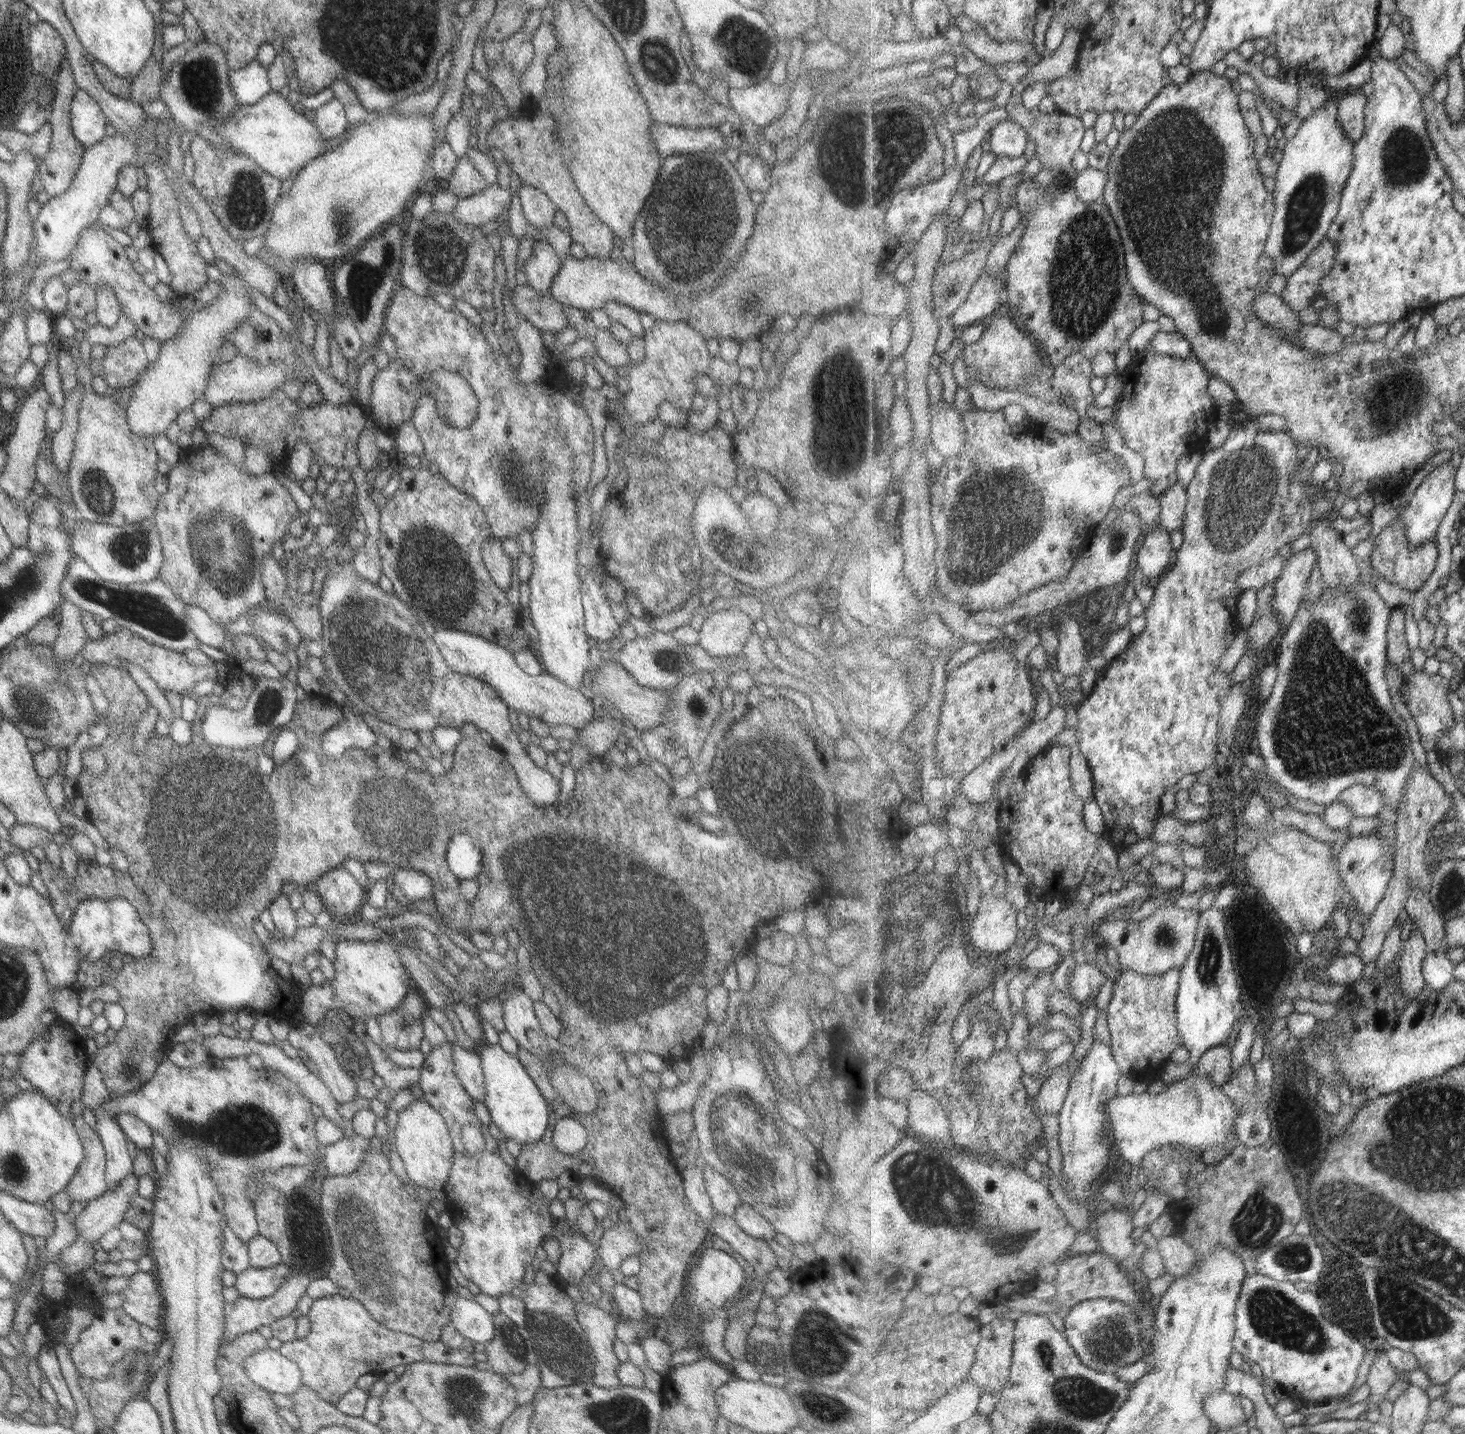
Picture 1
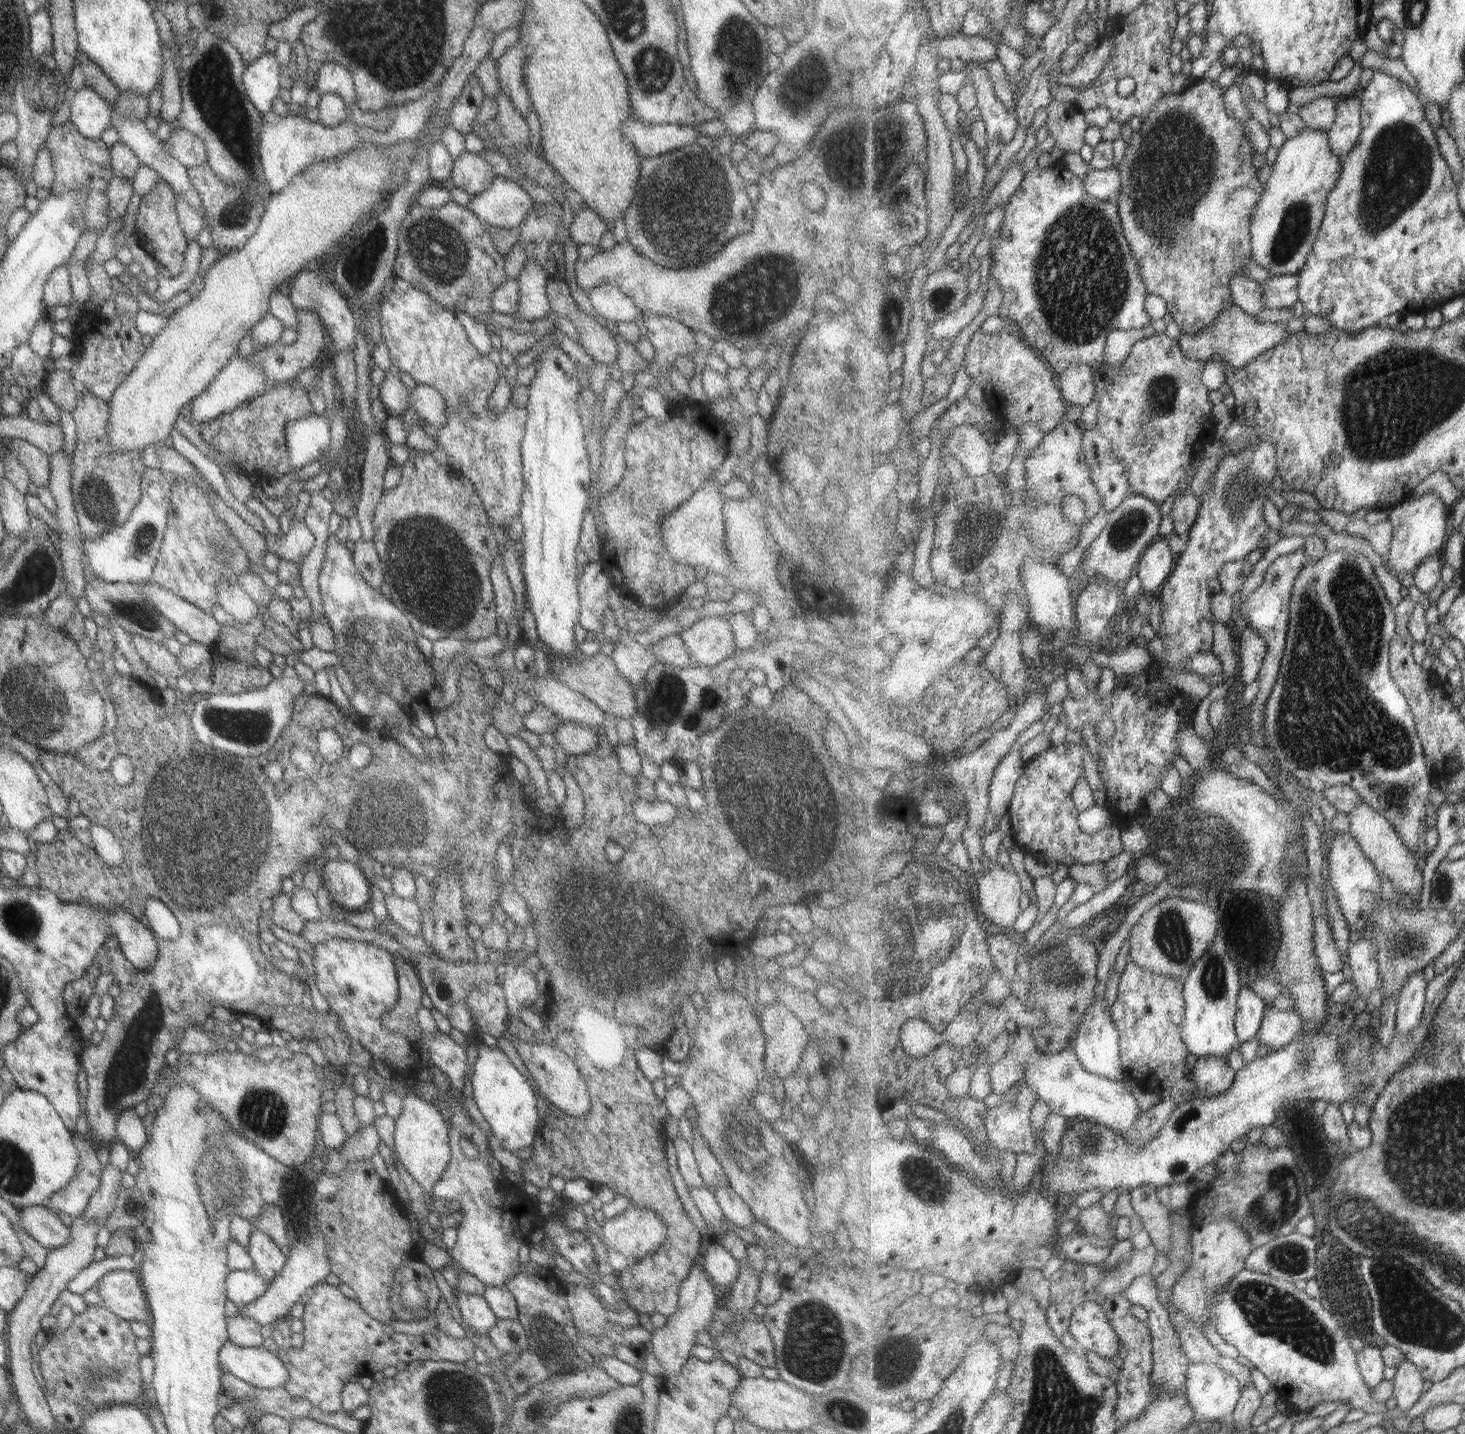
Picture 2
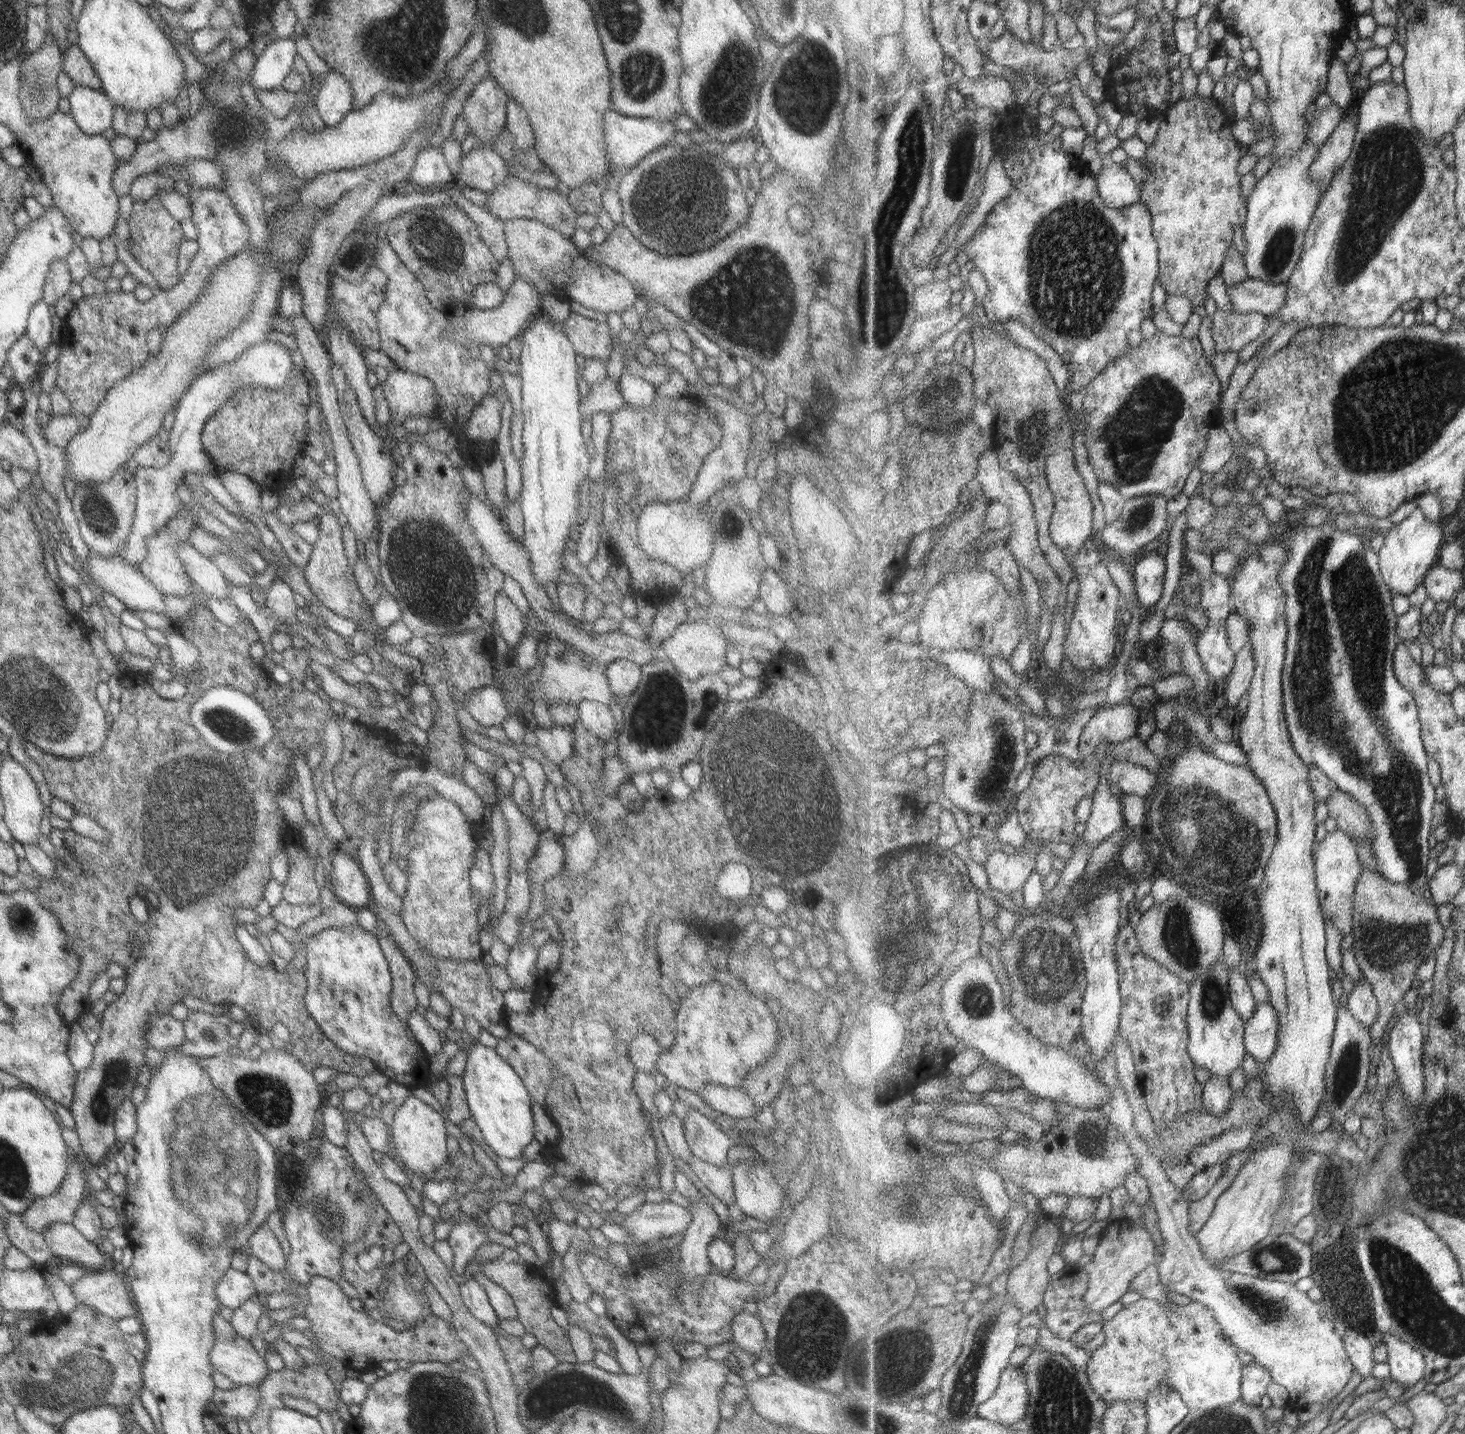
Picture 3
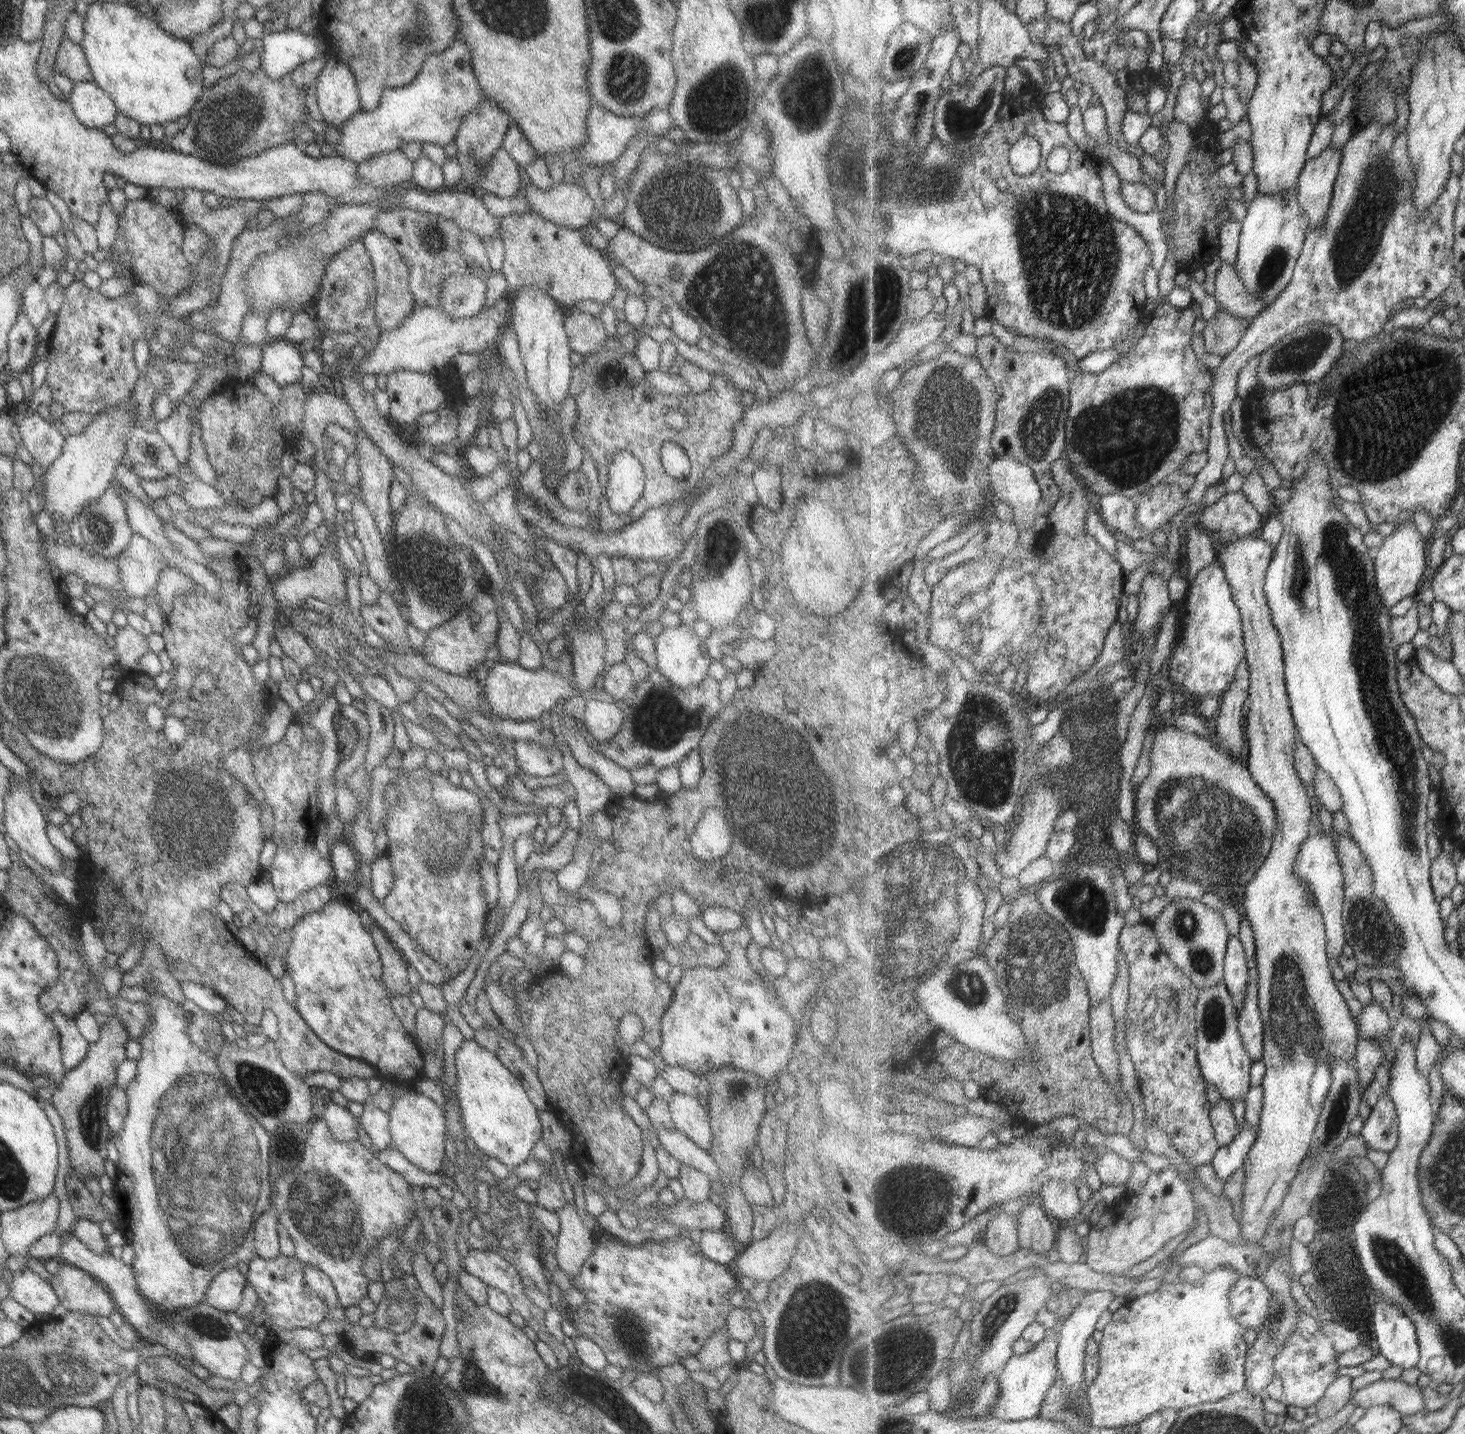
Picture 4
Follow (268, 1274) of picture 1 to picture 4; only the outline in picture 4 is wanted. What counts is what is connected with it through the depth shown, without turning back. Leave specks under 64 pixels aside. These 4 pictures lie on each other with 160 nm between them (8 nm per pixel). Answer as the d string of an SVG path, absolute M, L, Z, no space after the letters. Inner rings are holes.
M238 1266L229 1267L214 1275L204 1294L204 1303L206 1305L212 1306L215 1310L225 1314L227 1312L234 1312L242 1299L242 1290L246 1285L244 1273L240 1273L238 1269Z

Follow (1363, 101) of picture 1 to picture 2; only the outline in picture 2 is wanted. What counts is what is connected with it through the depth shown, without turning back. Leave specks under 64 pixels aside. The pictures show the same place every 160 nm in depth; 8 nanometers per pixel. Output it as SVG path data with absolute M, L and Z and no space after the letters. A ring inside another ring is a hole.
M1337 98L1337 116L1328 130L1332 149L1340 157L1349 154L1358 143L1362 130L1362 100L1347 98L1339 102Z

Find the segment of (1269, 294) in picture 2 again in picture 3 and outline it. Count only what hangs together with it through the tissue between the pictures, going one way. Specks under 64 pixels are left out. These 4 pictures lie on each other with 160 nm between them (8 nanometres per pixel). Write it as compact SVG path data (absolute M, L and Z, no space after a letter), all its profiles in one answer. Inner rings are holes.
M1249 278L1228 288L1228 291L1237 312L1273 315L1286 303L1288 287L1287 283Z

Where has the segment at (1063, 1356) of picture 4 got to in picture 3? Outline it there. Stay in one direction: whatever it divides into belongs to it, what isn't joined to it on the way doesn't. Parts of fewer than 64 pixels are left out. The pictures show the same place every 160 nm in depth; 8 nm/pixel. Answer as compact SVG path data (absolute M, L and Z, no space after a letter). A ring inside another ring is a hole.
M1126 1218L1108 1223L1100 1236L1097 1248L1080 1266L1089 1274L1089 1288L1083 1298L1083 1307L1090 1313L1102 1313L1108 1306L1119 1302L1130 1291L1133 1280L1146 1268L1156 1264L1155 1242L1147 1233L1143 1223Z

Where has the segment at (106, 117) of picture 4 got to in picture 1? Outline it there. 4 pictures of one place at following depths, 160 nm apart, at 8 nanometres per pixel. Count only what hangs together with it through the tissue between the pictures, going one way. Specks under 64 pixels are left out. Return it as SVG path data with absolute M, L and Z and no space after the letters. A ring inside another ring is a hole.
M77 89L70 102L72 135L83 147L95 144L105 136L105 117L98 104L82 90Z

